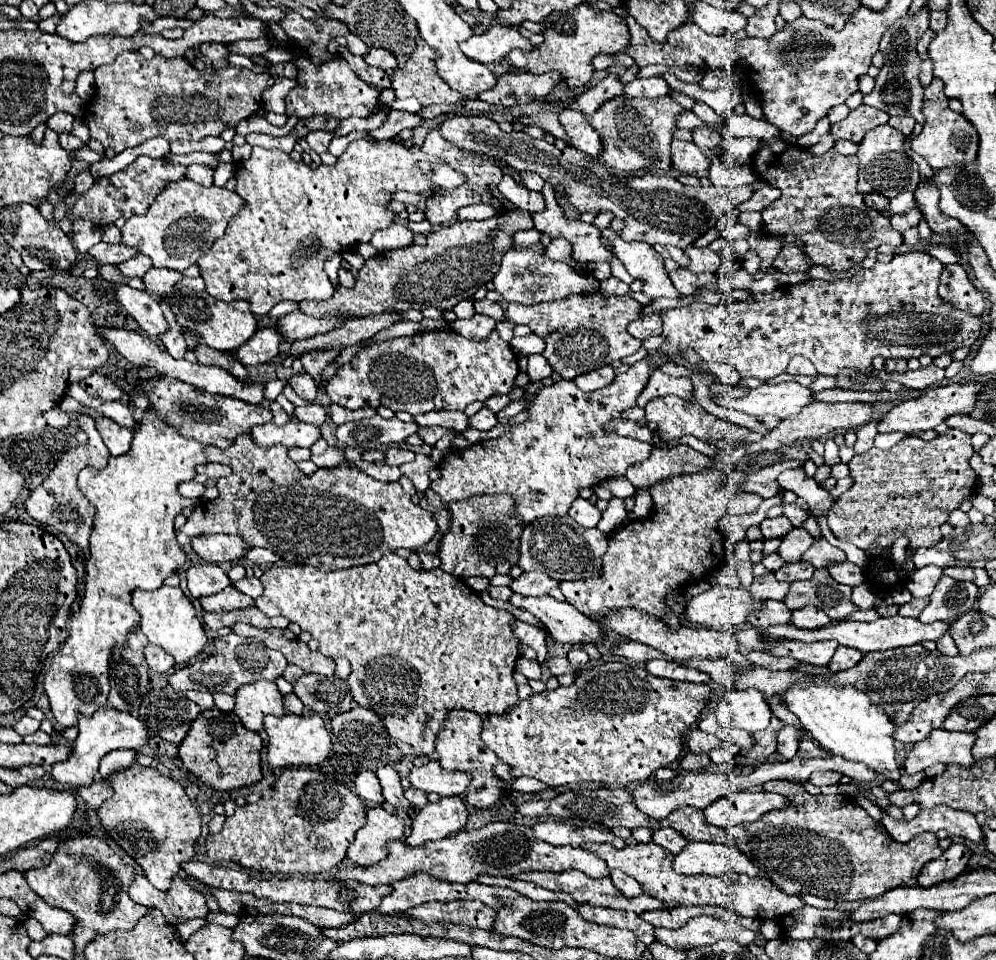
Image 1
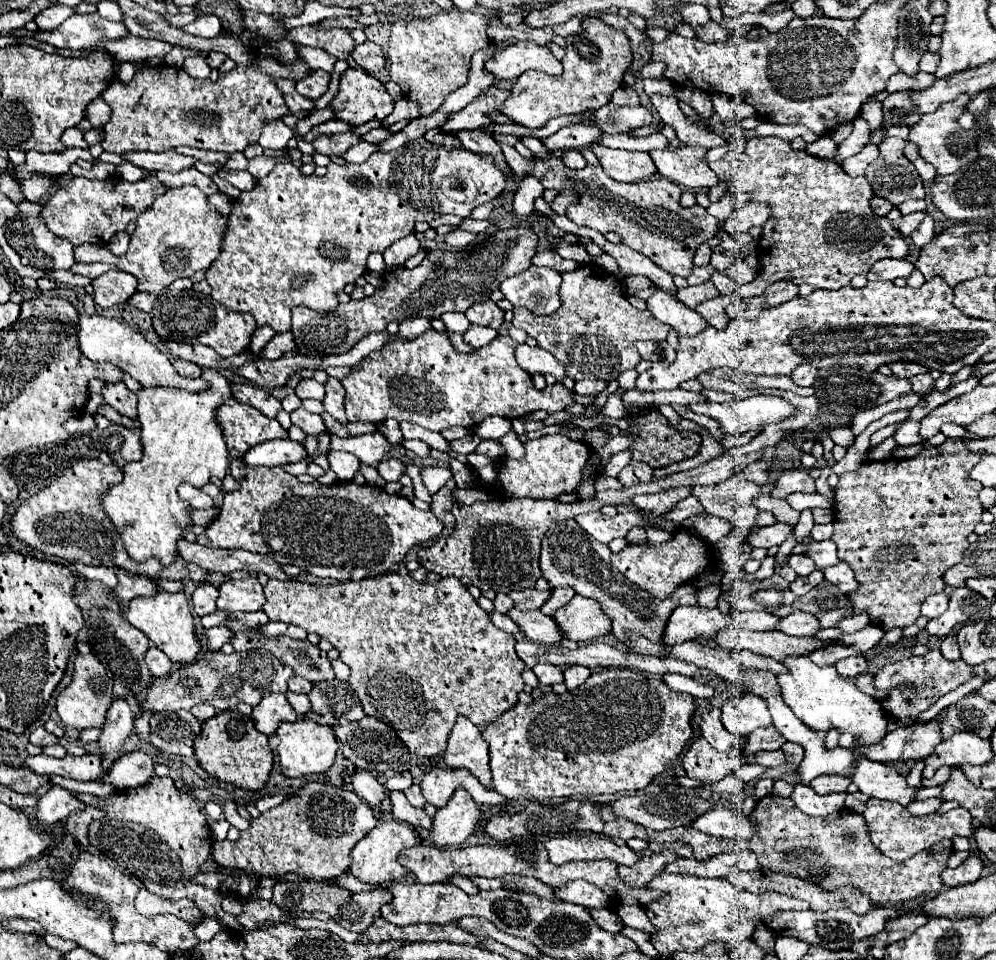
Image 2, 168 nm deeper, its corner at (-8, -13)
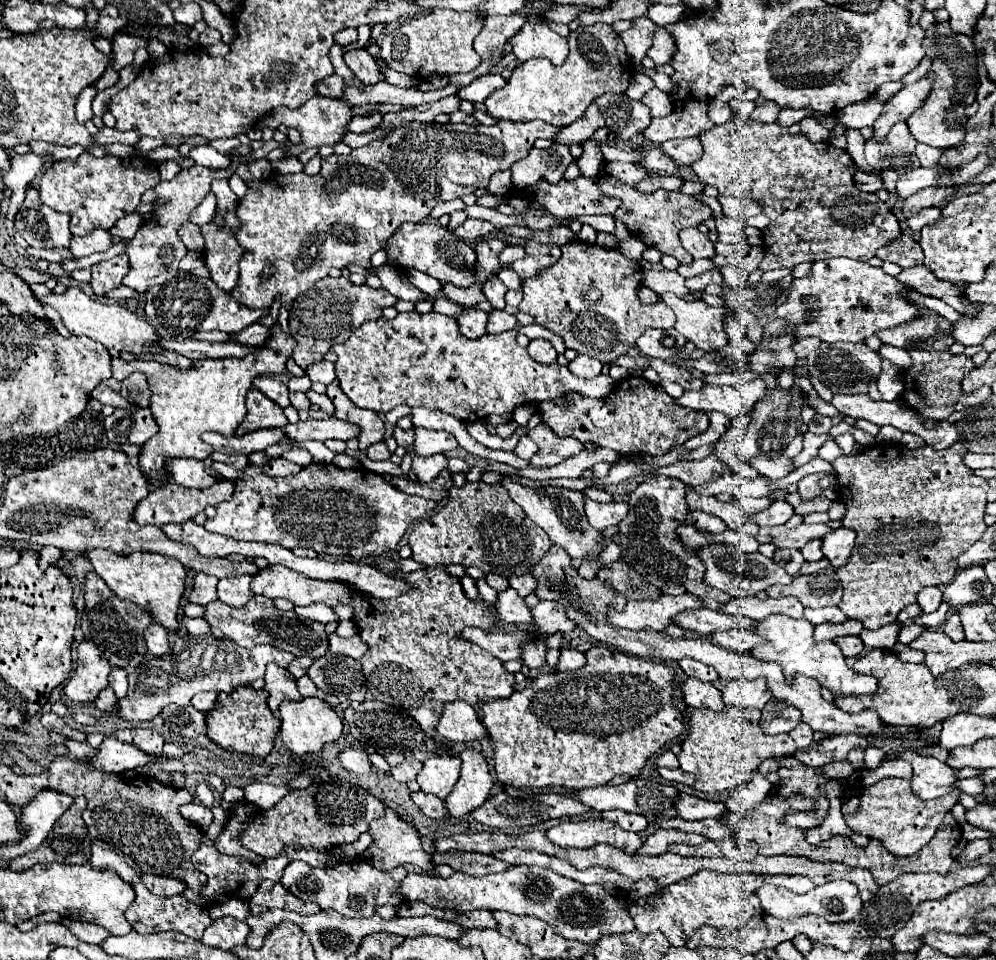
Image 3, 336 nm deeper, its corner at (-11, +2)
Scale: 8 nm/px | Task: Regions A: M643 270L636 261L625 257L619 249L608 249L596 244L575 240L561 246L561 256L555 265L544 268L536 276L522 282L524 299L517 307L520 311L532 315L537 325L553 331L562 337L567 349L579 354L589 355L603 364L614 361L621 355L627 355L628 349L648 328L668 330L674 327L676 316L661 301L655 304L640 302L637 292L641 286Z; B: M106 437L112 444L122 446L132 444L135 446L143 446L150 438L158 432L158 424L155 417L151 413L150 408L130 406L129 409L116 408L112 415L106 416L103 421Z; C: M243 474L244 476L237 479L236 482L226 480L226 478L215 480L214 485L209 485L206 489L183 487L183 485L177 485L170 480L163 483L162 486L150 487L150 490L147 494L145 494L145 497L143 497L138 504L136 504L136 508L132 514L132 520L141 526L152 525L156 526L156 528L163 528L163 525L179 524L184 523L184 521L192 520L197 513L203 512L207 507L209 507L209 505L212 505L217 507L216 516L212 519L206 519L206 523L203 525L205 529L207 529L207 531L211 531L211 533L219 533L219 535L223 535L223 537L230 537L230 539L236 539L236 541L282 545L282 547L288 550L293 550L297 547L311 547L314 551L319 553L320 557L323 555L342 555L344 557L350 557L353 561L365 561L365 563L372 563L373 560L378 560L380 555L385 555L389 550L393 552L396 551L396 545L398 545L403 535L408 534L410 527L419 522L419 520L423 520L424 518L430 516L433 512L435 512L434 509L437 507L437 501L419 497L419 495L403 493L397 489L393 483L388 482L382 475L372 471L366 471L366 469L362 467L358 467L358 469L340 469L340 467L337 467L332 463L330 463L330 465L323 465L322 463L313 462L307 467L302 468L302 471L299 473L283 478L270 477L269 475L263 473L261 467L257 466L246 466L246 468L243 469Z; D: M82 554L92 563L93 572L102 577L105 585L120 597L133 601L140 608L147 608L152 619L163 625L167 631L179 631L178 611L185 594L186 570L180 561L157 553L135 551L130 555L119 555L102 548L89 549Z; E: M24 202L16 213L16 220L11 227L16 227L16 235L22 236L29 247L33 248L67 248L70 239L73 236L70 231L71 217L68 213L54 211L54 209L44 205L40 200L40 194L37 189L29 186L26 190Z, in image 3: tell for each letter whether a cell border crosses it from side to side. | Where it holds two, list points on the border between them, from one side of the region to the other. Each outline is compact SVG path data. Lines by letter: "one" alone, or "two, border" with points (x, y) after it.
A: one
B: one
C: two, border (235, 482), (231, 498), (220, 502), (216, 506)
D: one
E: one

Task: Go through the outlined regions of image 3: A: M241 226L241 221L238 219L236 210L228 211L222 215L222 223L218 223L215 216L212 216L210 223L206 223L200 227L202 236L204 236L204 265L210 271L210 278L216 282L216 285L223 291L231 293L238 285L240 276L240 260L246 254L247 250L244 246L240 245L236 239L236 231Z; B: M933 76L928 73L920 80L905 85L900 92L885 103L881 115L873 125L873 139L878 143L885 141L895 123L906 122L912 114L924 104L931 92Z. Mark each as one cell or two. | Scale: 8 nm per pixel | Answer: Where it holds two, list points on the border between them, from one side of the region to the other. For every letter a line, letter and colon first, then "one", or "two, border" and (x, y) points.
A: one
B: one

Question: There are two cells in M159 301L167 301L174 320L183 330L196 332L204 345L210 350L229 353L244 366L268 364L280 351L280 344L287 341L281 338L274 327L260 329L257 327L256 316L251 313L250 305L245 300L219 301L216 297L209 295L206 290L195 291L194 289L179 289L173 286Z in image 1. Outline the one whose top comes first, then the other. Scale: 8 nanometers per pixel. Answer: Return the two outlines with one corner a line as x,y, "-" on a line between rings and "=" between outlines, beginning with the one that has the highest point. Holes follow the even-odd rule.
173,286
159,301
167,301
174,320
183,330
196,332
204,345
210,350
230,353
248,341
255,330
258,330
256,316
251,313
250,305
245,300
219,301
216,297
209,295
206,290
195,291
194,289
179,289
=
274,327
265,329
258,328
258,330
253,332
253,335
248,341
242,343
240,347
237,347
237,349
231,351
229,354
244,366
261,365
262,363
268,364
269,361
272,361
278,355
280,344
284,341
287,340
281,338
281,335
279,335
279,332

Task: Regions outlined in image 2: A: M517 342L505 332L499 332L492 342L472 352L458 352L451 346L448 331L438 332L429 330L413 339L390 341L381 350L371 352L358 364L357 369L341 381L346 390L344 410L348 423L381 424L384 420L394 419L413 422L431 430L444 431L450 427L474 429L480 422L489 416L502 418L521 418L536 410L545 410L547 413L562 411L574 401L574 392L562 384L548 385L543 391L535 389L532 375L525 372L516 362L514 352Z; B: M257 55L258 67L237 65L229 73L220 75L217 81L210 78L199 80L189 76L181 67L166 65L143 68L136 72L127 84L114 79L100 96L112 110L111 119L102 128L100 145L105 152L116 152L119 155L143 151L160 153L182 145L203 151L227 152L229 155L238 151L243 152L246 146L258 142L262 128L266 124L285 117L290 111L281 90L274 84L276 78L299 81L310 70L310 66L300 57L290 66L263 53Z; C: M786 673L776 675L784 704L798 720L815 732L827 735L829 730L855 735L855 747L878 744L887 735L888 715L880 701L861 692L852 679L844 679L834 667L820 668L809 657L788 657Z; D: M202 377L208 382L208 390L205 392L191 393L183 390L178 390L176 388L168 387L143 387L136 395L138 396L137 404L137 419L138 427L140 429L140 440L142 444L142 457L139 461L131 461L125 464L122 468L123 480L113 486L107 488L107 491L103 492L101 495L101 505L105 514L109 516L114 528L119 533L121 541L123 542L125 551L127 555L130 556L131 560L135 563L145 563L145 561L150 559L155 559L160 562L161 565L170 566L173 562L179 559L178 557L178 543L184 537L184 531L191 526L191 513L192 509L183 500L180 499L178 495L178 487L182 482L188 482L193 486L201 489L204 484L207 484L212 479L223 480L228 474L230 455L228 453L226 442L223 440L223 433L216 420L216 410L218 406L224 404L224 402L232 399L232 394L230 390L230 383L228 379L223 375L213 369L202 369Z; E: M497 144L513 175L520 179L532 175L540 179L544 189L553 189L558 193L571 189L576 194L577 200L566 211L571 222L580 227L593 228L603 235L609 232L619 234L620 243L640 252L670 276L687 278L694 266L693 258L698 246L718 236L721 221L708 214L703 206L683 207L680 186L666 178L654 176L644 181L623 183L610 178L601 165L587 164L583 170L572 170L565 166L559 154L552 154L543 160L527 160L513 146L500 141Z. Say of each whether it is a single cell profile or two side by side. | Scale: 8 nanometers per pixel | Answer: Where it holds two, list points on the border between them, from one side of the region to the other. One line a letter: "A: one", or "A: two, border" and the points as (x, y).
A: one
B: one
C: one
D: one
E: one

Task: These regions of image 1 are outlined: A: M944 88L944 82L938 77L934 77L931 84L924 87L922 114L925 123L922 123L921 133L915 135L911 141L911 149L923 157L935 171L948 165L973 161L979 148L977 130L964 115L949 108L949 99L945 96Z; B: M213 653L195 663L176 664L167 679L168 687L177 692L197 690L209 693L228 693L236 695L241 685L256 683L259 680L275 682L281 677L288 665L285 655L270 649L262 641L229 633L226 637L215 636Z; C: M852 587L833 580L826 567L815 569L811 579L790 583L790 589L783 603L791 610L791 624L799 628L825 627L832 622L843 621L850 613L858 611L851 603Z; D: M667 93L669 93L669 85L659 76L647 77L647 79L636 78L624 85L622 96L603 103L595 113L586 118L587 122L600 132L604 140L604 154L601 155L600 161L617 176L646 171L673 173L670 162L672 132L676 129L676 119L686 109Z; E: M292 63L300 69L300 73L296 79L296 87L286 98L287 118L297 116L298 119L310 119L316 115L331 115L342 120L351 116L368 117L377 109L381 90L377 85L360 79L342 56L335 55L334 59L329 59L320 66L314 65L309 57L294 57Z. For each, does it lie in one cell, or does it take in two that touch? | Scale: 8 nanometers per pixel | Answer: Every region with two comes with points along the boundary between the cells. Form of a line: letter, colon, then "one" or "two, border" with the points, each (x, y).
A: one
B: one
C: two, border (791, 610), (806, 604), (813, 604), (820, 608), (832, 621)
D: two, border (667, 94), (657, 98), (627, 98), (624, 95), (622, 96)
E: one

